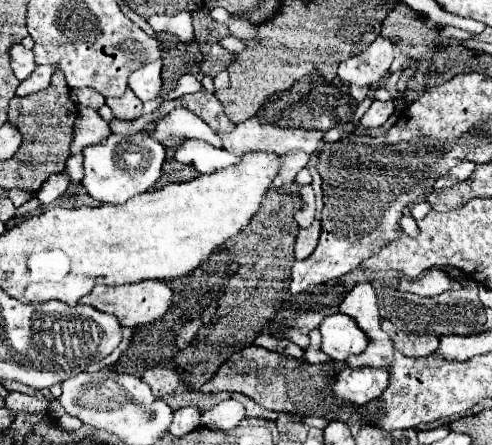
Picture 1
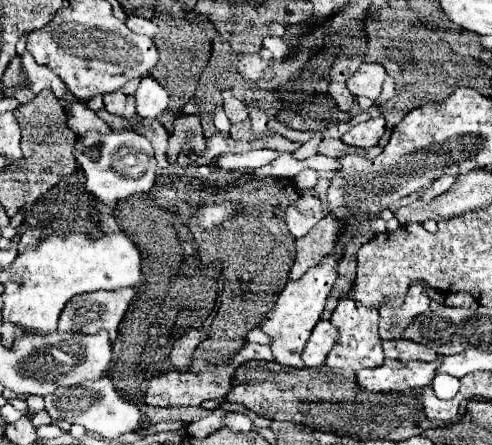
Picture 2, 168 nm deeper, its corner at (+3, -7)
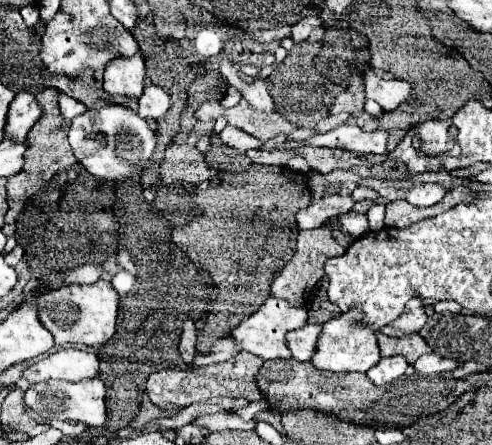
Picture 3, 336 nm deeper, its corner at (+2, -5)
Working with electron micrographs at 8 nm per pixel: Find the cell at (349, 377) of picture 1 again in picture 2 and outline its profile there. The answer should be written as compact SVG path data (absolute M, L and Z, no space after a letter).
M437 356L437 360L433 362L399 362L399 360L391 360L387 358L383 362L383 366L373 368L373 370L359 370L357 382L359 386L363 386L363 390L367 392L403 392L403 390L411 390L415 386L427 386L433 382L433 378L437 376L437 368L441 366L445 356Z

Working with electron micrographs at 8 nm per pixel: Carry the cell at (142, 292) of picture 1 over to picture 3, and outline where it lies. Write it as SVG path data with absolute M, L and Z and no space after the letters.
M98 280L96 284L90 286L64 286L38 298L38 318L42 326L50 330L50 334L54 336L56 346L106 344L116 330L116 310L118 310L118 294L108 280Z

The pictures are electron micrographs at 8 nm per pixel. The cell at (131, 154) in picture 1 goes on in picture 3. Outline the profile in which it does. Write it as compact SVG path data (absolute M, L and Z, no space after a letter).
M102 106L98 110L86 110L76 116L68 130L68 140L78 162L96 178L102 180L122 180L142 166L152 162L152 152L156 146L156 136L148 128L146 120L132 112L128 106Z

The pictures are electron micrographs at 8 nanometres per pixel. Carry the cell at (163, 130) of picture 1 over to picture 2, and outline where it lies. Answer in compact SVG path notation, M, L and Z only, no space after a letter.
M260 149L249 154L223 154L217 158L221 168L259 168L280 157L281 153L271 149Z

